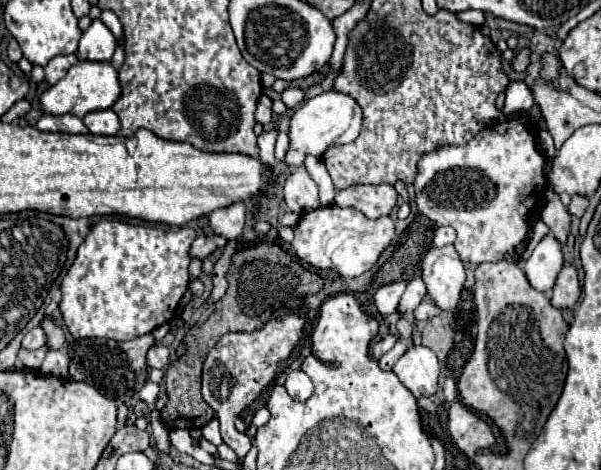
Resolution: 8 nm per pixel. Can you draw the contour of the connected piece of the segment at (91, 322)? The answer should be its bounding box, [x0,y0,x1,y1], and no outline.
[60,220,196,340]

